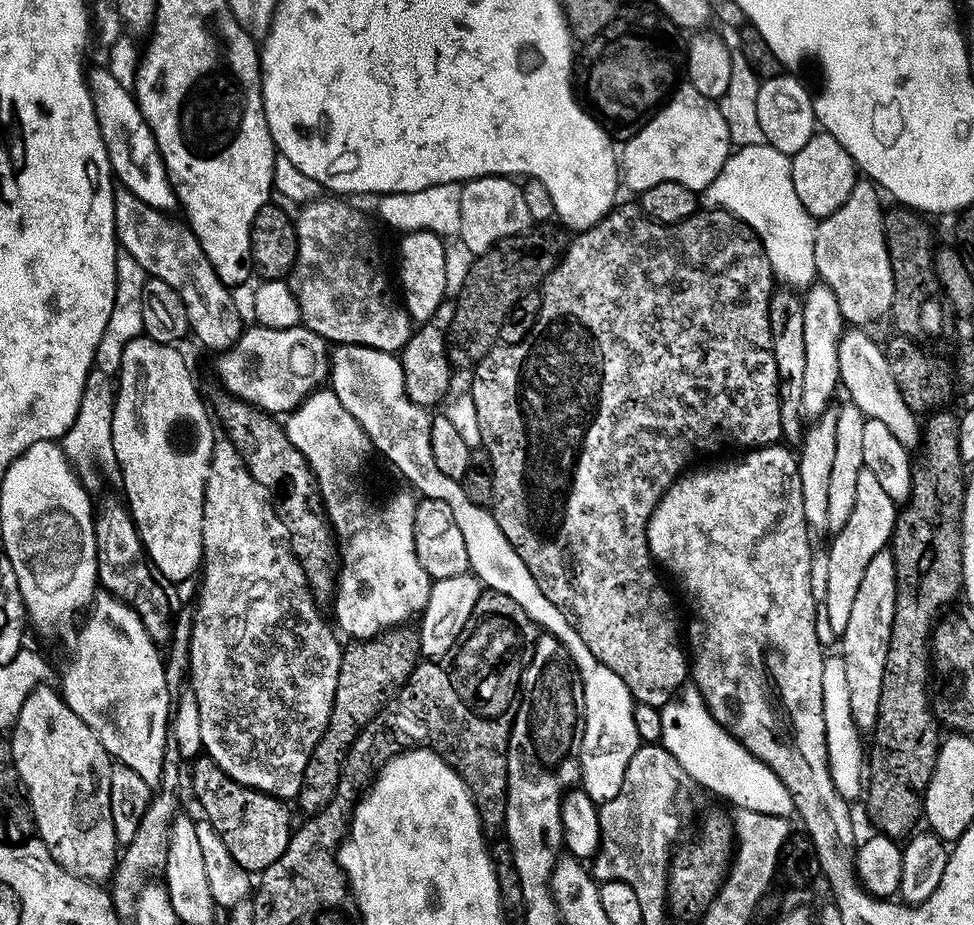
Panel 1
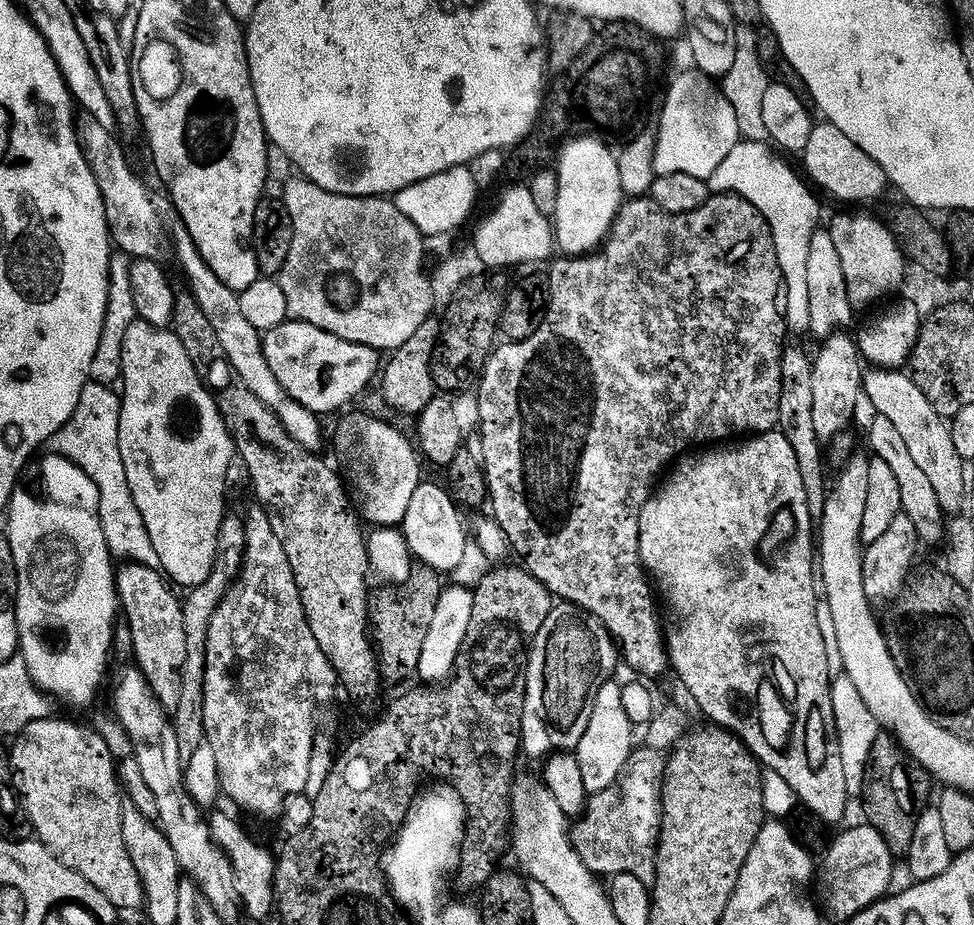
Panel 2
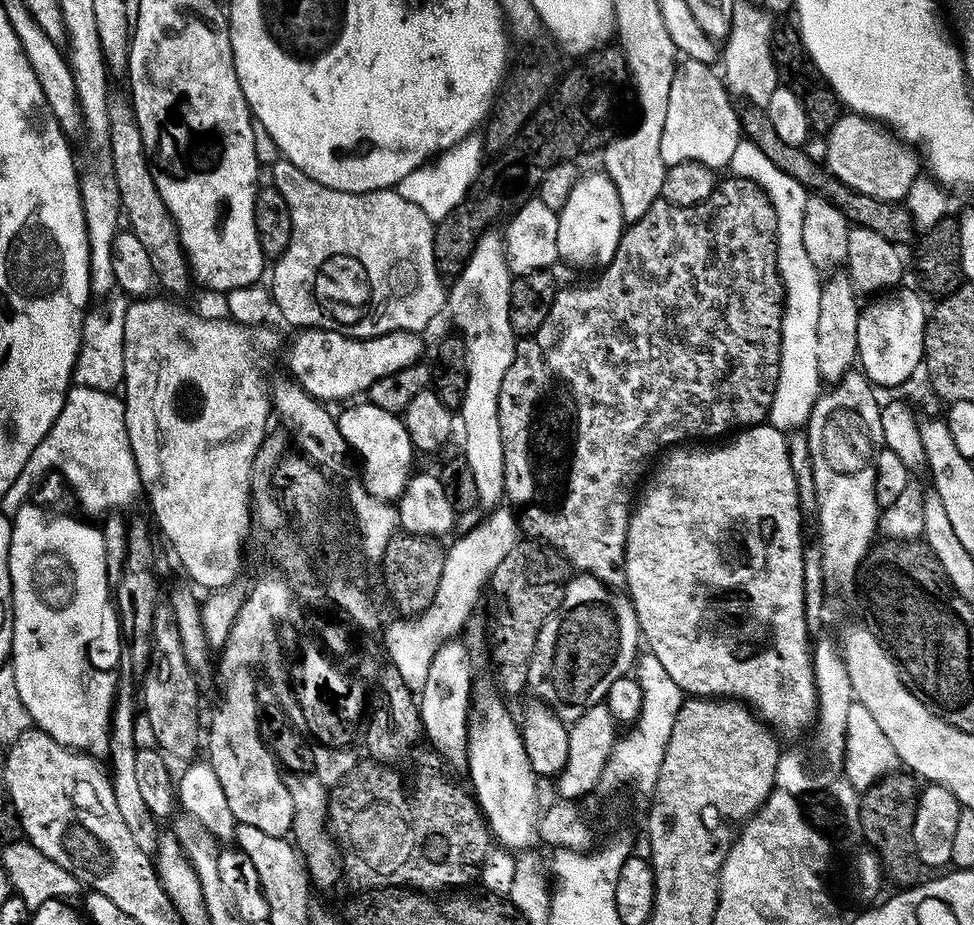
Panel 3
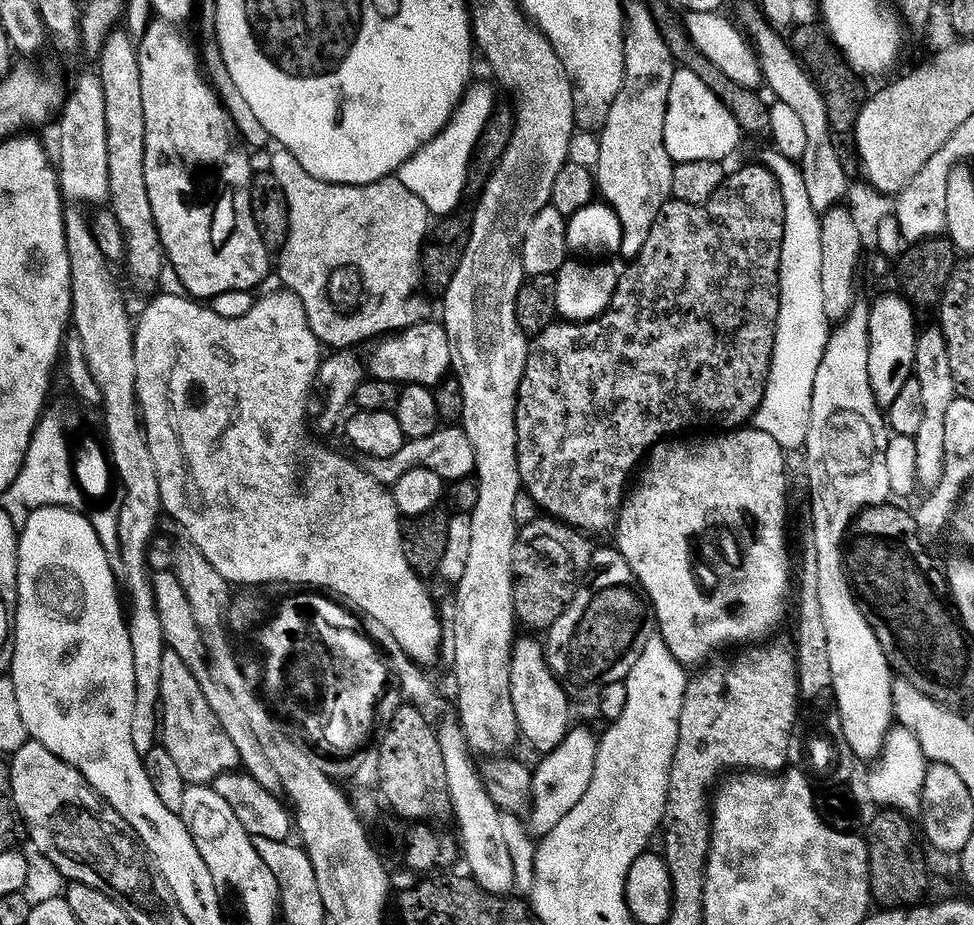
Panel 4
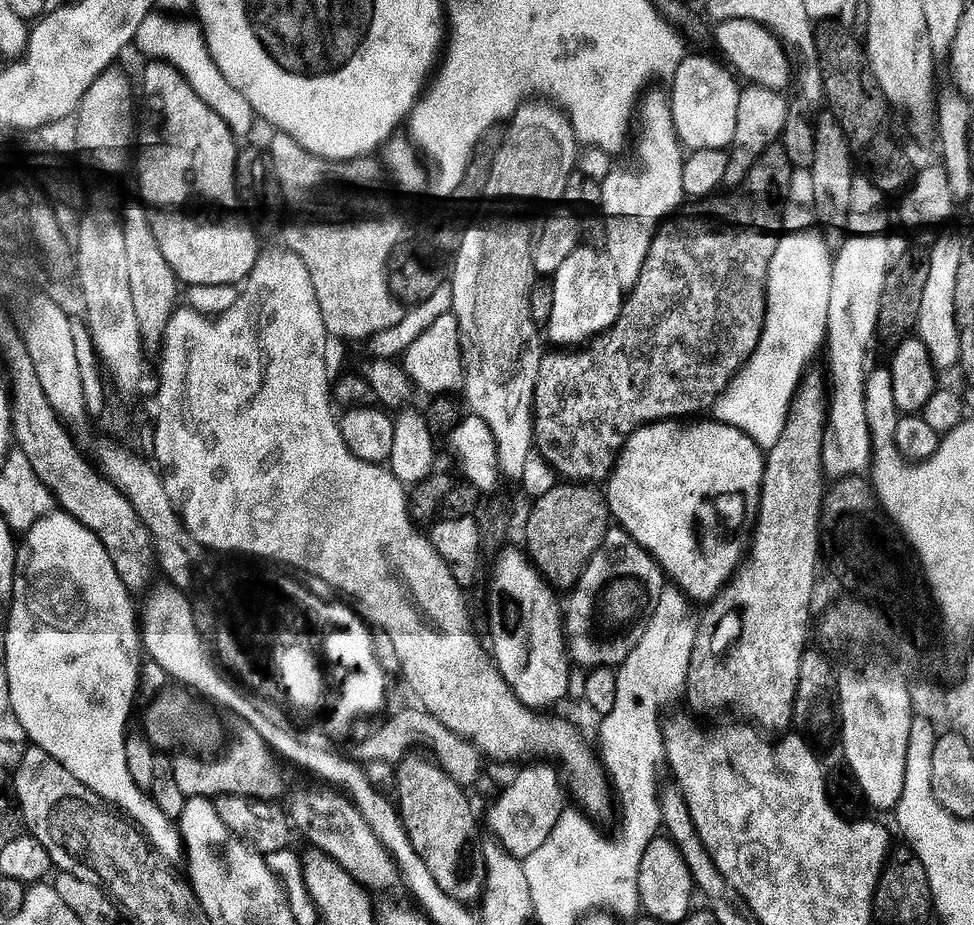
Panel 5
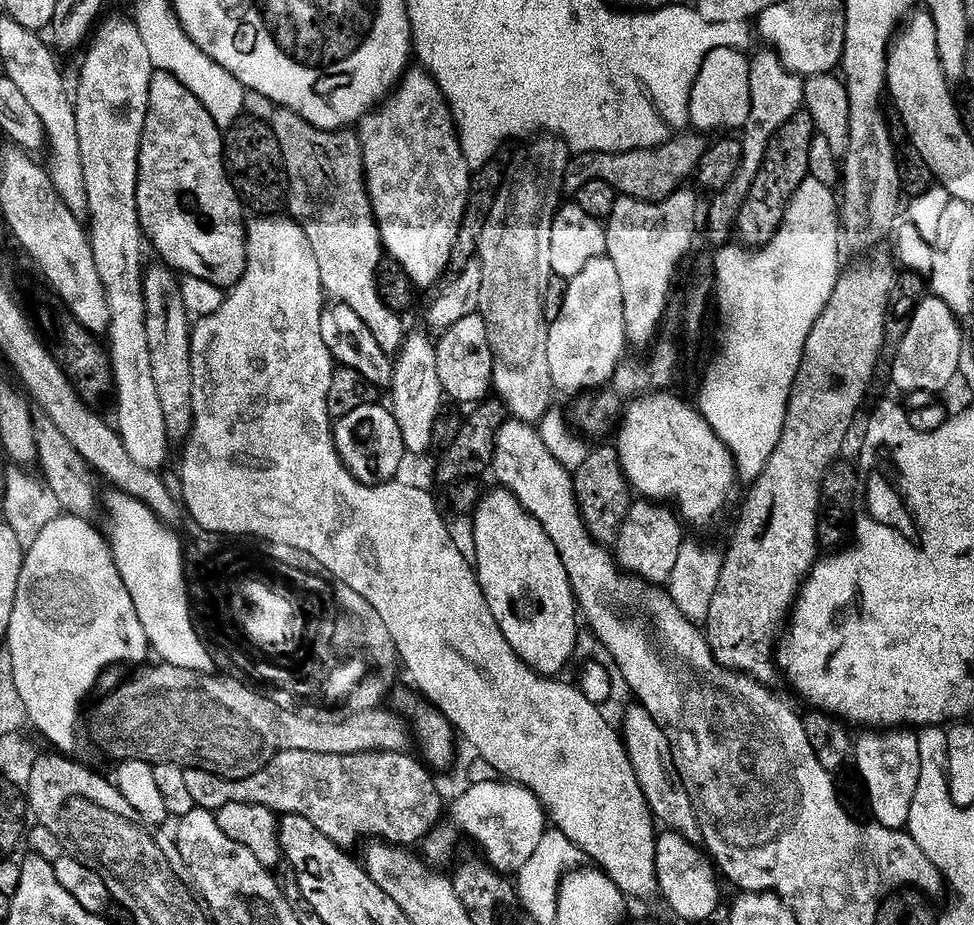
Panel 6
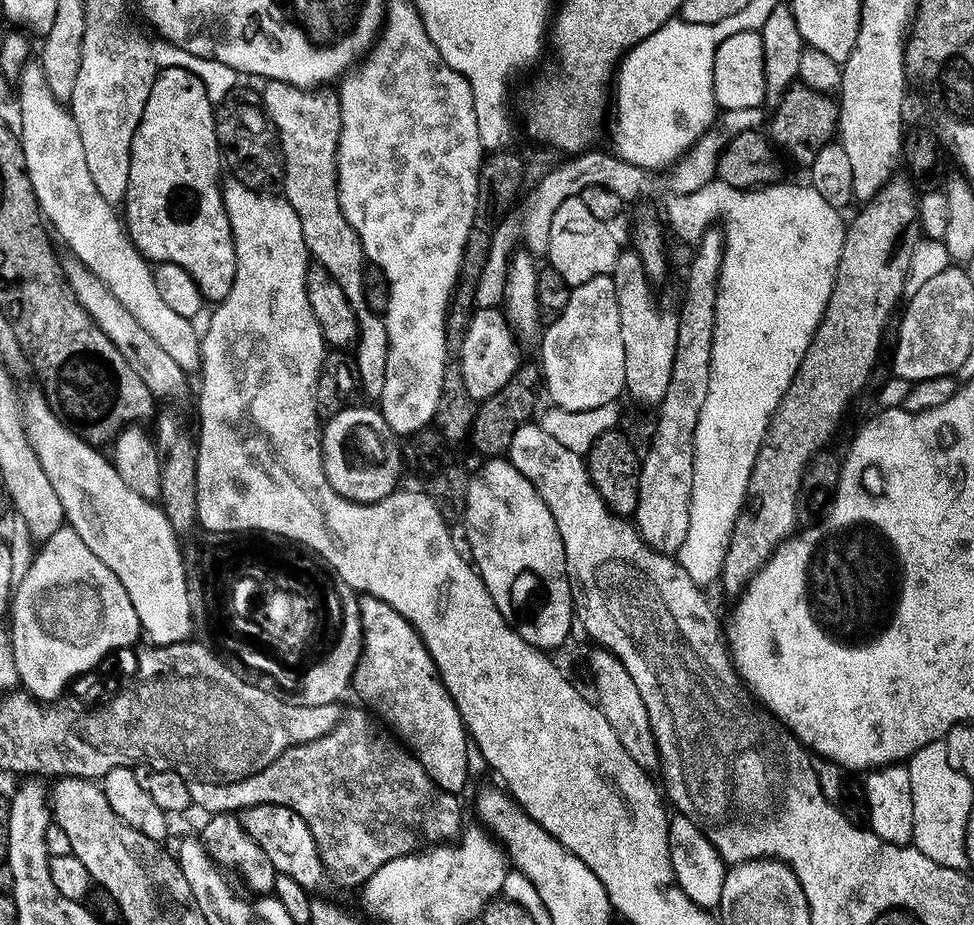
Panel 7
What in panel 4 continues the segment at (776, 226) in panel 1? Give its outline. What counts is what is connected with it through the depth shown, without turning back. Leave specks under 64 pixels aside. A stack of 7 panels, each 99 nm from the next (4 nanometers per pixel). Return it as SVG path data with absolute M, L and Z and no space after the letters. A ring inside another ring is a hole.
M768 148L761 158L779 182L784 211L784 238L779 254L780 309L776 319L776 333L772 347L772 361L768 367L768 380L764 384L764 397L756 407L754 427L770 434L785 450L803 449L810 422L811 391L814 374L826 350L830 321L822 306L822 250L819 229L806 229L804 223L796 226L796 216L814 216L804 178L795 161Z

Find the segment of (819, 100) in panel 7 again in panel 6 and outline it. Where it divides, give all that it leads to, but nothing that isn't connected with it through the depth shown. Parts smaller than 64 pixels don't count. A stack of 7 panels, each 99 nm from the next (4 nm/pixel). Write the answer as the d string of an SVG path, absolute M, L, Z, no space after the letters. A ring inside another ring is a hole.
M801 110L791 116L777 130L774 138L770 138L770 146L766 146L766 158L762 158L762 166L758 174L754 174L752 190L746 202L736 216L734 232L741 236L743 243L748 246L763 246L784 221L784 211L788 208L788 200L798 190L798 186L807 176L807 156L814 135L812 119L808 113Z

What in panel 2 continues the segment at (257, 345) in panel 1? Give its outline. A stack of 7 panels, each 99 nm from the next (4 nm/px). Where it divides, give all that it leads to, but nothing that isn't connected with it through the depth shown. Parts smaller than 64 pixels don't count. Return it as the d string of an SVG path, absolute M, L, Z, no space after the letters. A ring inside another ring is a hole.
M285 319L276 327L267 329L262 339L262 350L270 370L288 396L300 405L317 414L338 410L352 401L368 383L377 379L382 368L382 356L379 351L365 344L354 344L339 338L336 334L322 330L313 323L301 320Z

